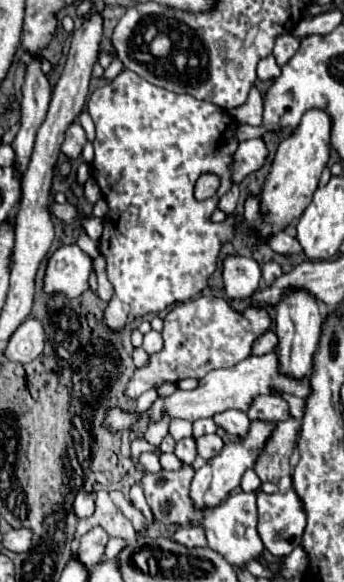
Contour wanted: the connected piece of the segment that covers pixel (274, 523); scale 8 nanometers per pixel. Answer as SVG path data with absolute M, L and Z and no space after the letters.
M294 489L286 491L284 495L274 493L266 495L256 491L258 495L258 533L264 543L264 547L274 555L274 557L286 557L290 555L296 547L302 545L302 535L306 529L306 511L302 507L302 499Z

